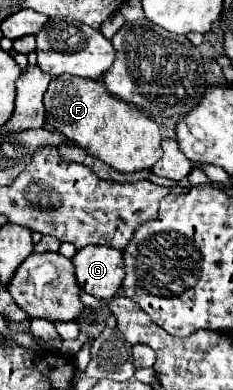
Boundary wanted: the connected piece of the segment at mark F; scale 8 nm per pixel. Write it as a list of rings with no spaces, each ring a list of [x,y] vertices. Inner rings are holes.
[[[69,74],[53,78],[45,92],[47,122],[65,132],[87,154],[103,160],[117,172],[149,170],[161,158],[161,132],[153,118],[131,106],[113,94],[109,94],[103,82],[89,82],[87,78],[73,78]]]

